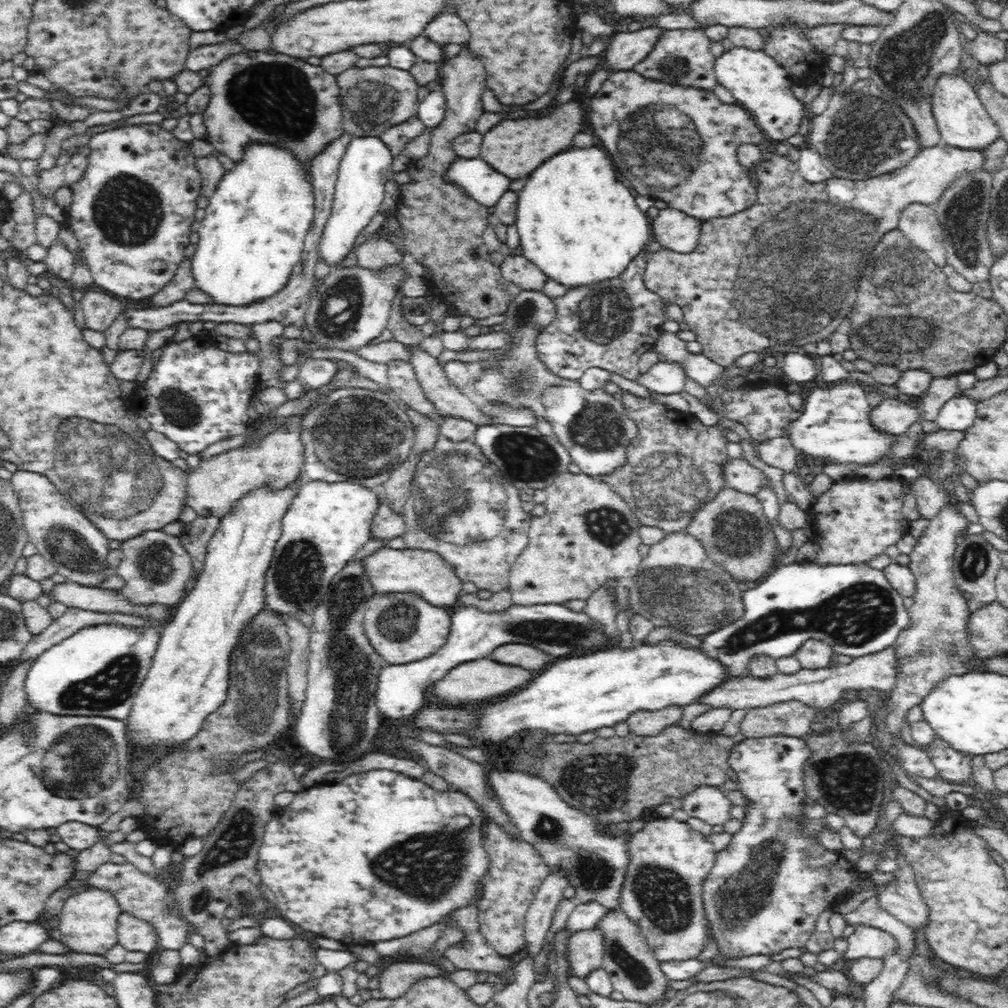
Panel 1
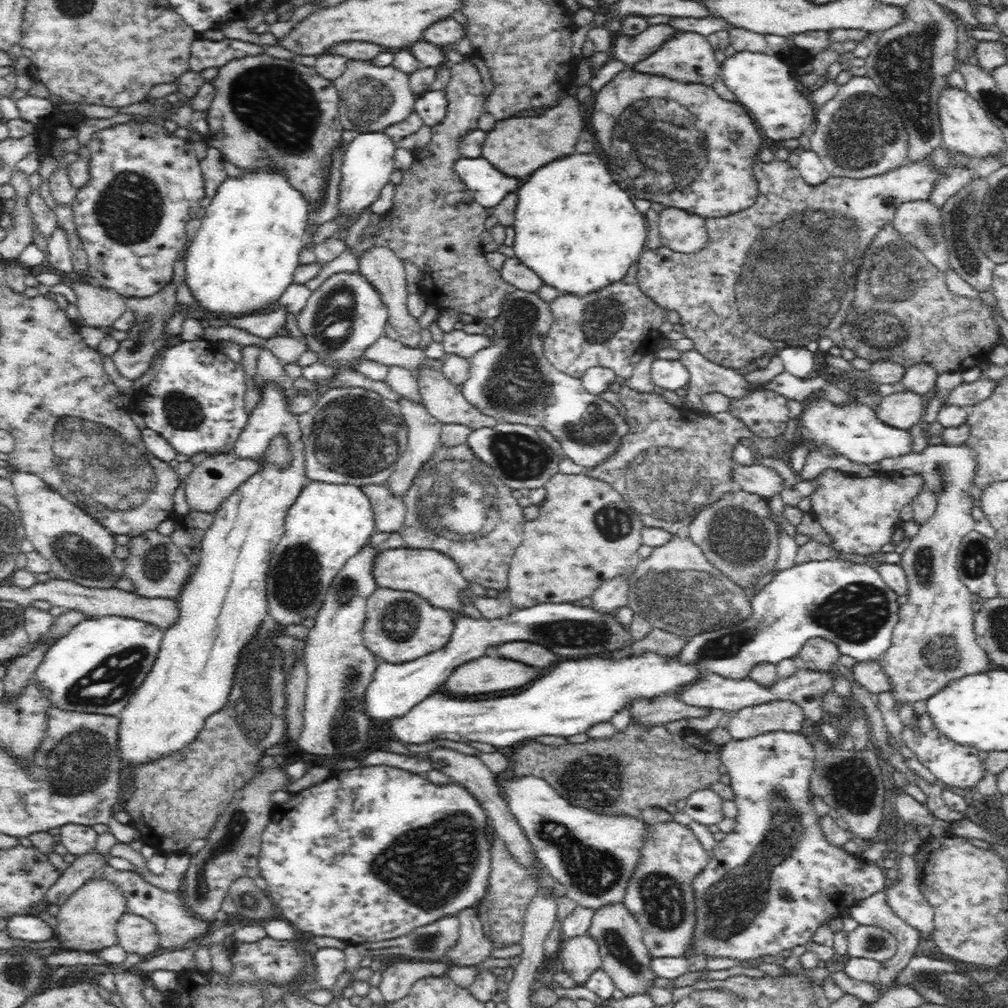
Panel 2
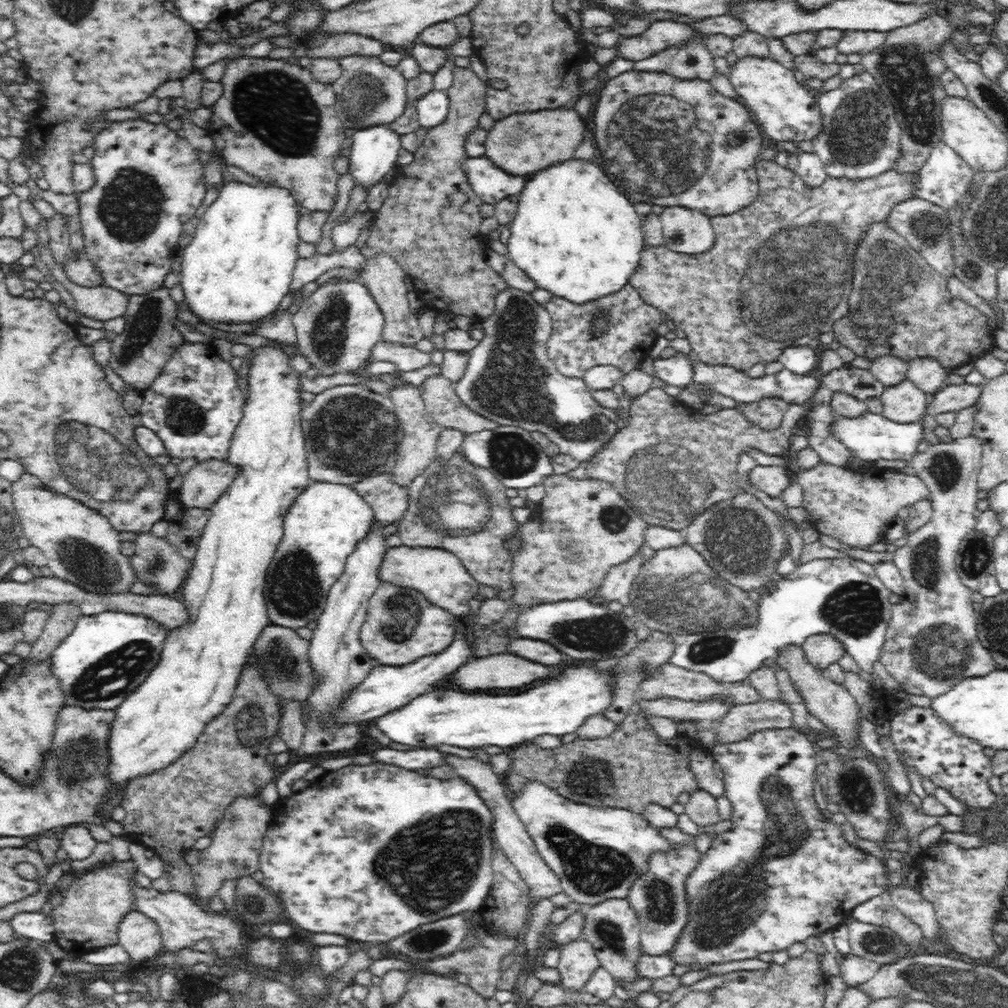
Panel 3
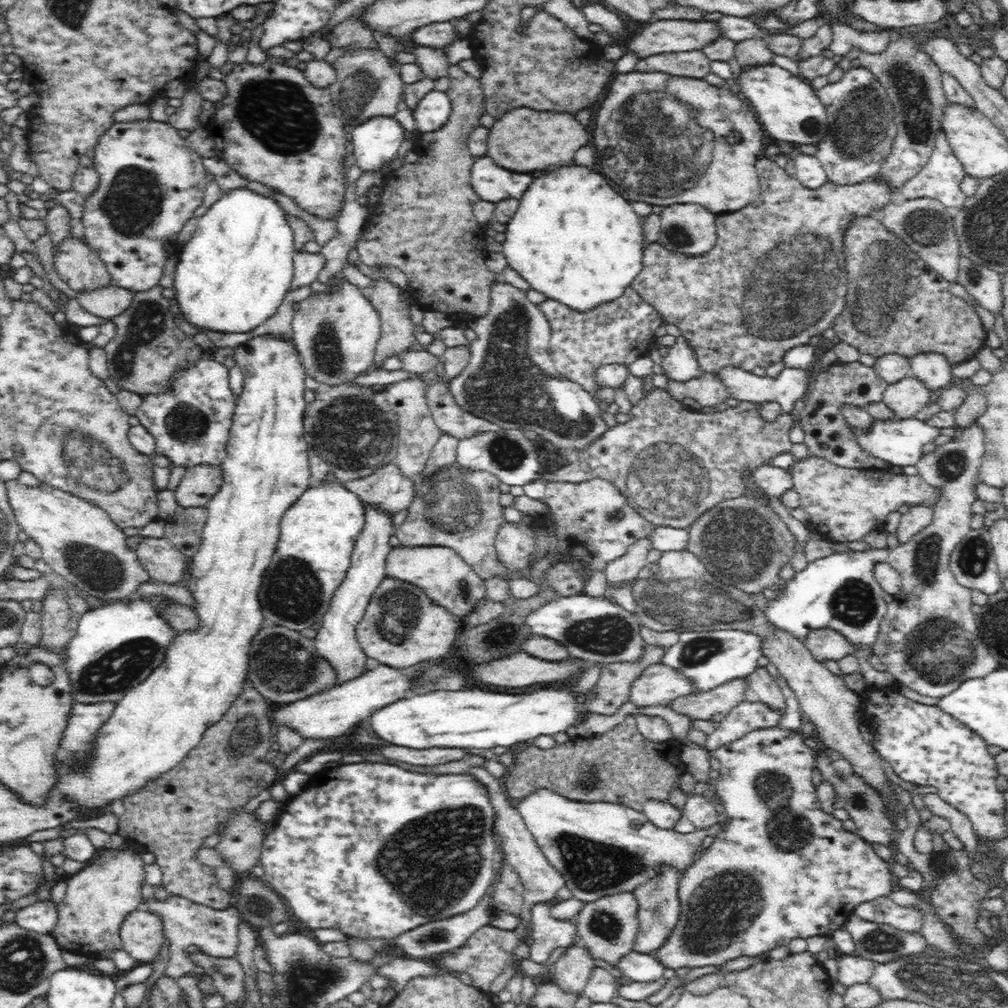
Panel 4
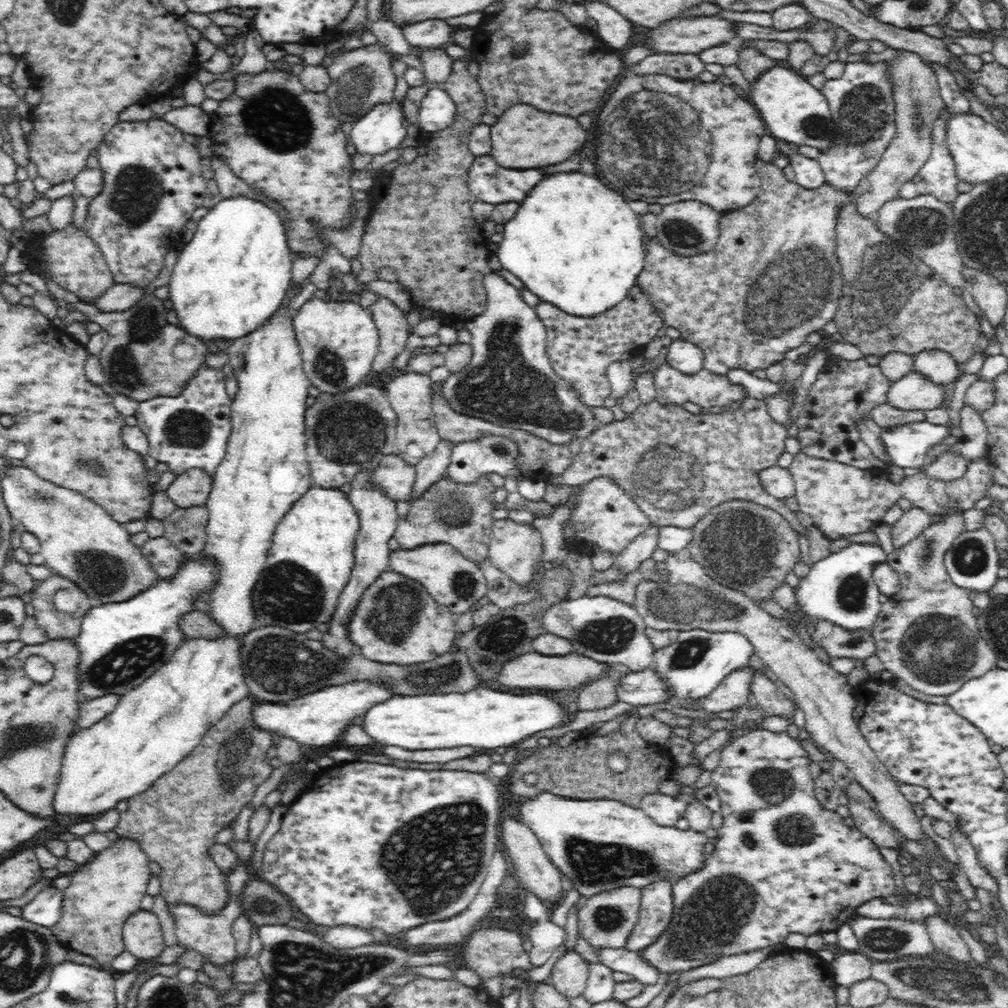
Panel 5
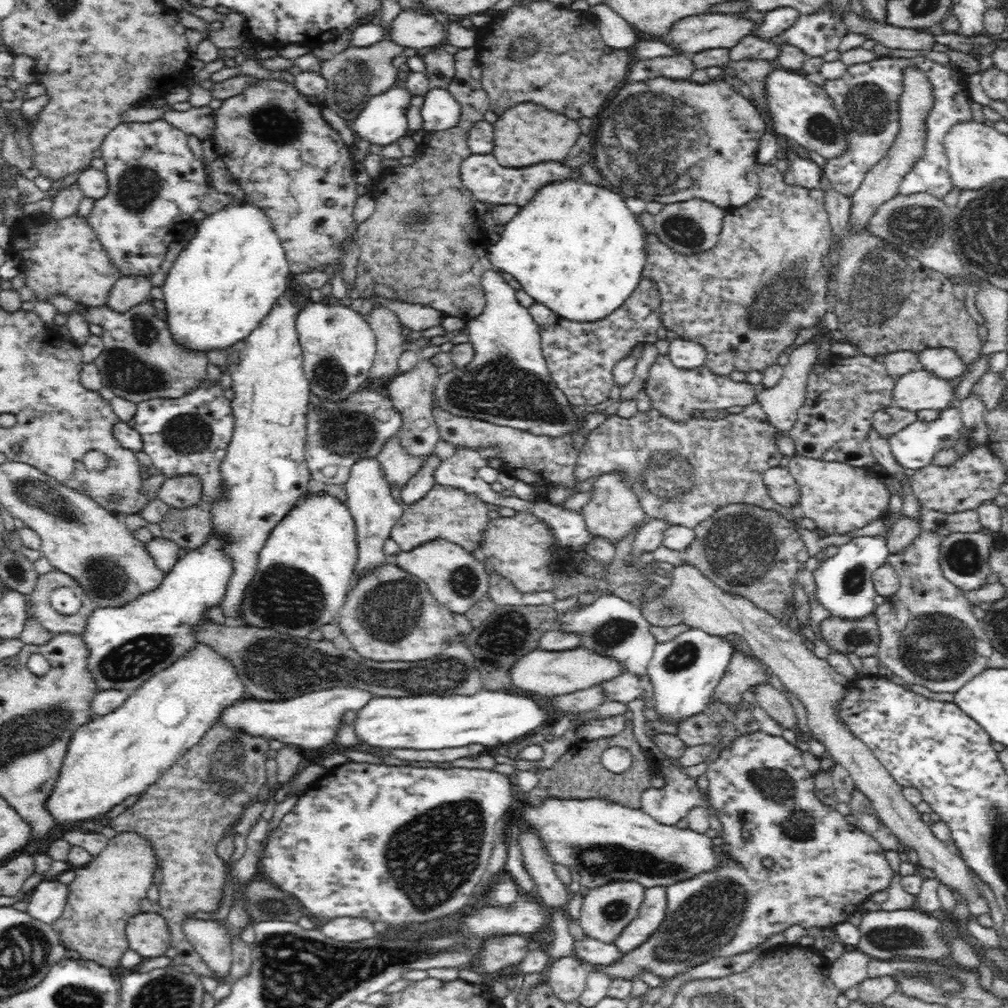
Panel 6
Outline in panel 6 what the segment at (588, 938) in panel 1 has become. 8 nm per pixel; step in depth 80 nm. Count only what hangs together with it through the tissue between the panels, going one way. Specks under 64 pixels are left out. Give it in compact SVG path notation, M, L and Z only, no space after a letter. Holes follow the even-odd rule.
M576 955L560 957L550 965L543 981L552 987L556 998L564 1002L576 1002L586 988L592 965L579 960Z

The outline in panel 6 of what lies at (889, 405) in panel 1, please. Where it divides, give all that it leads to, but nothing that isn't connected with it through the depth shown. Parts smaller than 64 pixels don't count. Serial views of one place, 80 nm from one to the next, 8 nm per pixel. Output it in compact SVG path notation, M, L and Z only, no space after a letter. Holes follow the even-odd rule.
M923 369L908 372L894 383L893 406L916 412L929 409L942 412L957 402L951 383Z

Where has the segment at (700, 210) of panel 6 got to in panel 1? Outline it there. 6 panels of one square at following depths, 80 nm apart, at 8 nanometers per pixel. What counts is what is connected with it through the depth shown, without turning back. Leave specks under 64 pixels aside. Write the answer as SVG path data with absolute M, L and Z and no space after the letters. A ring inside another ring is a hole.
M668 206L652 220L651 235L663 249L686 254L696 248L701 225L701 221Z

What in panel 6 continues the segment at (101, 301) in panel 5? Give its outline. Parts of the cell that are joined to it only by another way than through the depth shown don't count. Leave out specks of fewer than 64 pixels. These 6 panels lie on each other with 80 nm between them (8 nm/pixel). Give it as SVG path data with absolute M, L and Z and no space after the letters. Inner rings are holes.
M132 276L121 277L114 284L104 306L118 312L126 312L150 299L153 288L150 278Z

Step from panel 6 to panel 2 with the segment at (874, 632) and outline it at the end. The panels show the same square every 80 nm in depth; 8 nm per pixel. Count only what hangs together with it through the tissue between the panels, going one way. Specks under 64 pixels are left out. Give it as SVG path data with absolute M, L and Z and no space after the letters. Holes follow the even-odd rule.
M814 638L806 641L797 658L803 668L828 671L837 663L840 655L833 642L824 638Z

